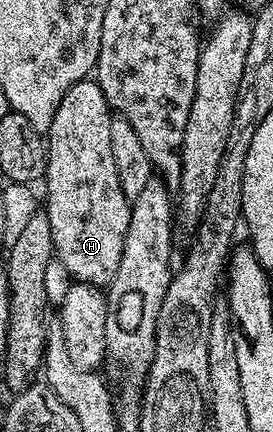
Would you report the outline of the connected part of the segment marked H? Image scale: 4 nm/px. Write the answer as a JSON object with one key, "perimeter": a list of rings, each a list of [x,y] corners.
{"perimeter":[[[84,79],[76,83],[61,99],[57,115],[53,115],[53,123],[45,134],[47,147],[45,212],[49,219],[49,227],[53,231],[54,256],[71,272],[76,282],[96,287],[110,285],[117,275],[117,267],[123,258],[125,231],[129,231],[131,214],[131,201],[122,190],[117,166],[114,163],[110,139],[112,118],[113,110],[107,104],[99,82],[94,79]]]}

